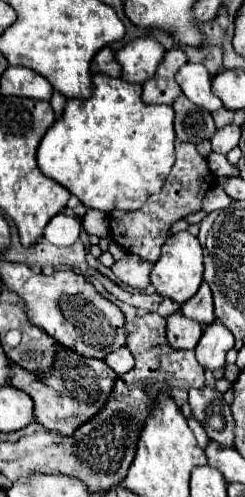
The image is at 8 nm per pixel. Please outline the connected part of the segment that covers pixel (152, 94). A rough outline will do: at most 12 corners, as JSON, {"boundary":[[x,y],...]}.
{"boundary":[[180,48],[166,50],[154,78],[142,84],[146,104],[172,104],[182,94],[174,74],[186,64]]}

